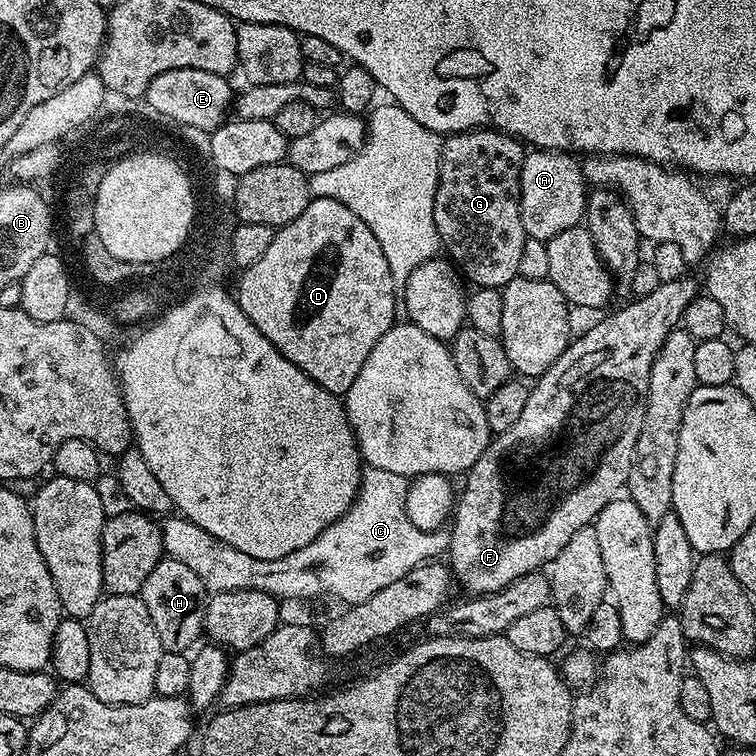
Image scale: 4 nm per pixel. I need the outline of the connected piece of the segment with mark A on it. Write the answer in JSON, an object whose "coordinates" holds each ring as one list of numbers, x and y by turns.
{"coordinates":[[547,150,529,151,520,171,520,213,525,237,547,242,554,238,554,234,577,227,585,219,588,194,584,169,575,155]]}

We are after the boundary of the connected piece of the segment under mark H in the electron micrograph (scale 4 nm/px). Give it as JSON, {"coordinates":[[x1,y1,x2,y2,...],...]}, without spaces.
{"coordinates":[[165,558,150,570,139,598,146,610,150,610,150,622,154,622,154,630,158,630,158,642,163,651,187,653,197,647,196,639,205,635,204,619,209,595,202,578,198,578,186,562]]}

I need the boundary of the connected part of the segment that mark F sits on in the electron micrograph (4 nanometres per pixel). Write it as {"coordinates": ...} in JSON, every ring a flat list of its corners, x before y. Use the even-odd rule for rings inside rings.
{"coordinates":[[686,274,674,282,660,284,650,294,630,299,631,301,625,308,610,313,605,320,600,320,593,328,586,329,580,337,577,335,569,343,566,351,560,355,558,362,554,362,554,366,550,366,550,370,546,370,540,376,535,377,526,398,526,406,522,409,522,415,515,420,514,426,510,426,510,430,491,437,485,452,474,462,472,468,463,477,463,480,465,479,464,493,461,496,459,493,454,504,454,519,450,524,446,560,450,565,455,583,457,585,464,584,465,590,468,591,465,593,472,596,487,596,489,592,501,592,510,582,522,578,522,574,530,574,548,566,578,530,591,525,595,521,596,515,611,500,617,499,621,495,622,489,628,482,630,466,636,453,638,434,642,430,642,422,646,414,646,398,650,386,650,366,654,366,654,358,658,354,658,350,662,350,662,342,666,342,666,338,681,327,683,312,697,295,698,289,696,289,695,278,692,277,692,274]]}

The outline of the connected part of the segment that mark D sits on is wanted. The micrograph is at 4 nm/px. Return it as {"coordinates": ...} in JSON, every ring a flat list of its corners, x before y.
{"coordinates":[[318,196,309,200,306,210,302,210,302,214,298,214,298,218,294,218,294,222,283,224,281,228,273,231,272,241,266,254,262,254,262,258,258,258,258,262,254,262,254,266,243,269,239,275,240,285,234,289,234,295,236,303,244,311,246,318,250,318,250,322,254,322,254,326,258,326,258,330,262,330,262,334,266,334,266,338,270,338,273,346,290,362,294,362,294,366,298,366,298,370,302,370,314,382,318,382,318,386,322,386,327,392,345,394,350,390,354,380,358,377,358,372,362,370,366,358,370,357,370,352,374,350,374,346,378,345,378,340,398,320,396,317,398,286,392,281,390,266,386,262,386,254,382,254,382,246,378,246,378,238,374,238,370,226,366,226,366,222,362,222,362,218,358,218,358,214,354,214,354,210,350,210,350,206,342,206,342,202,338,202,334,198]]}

